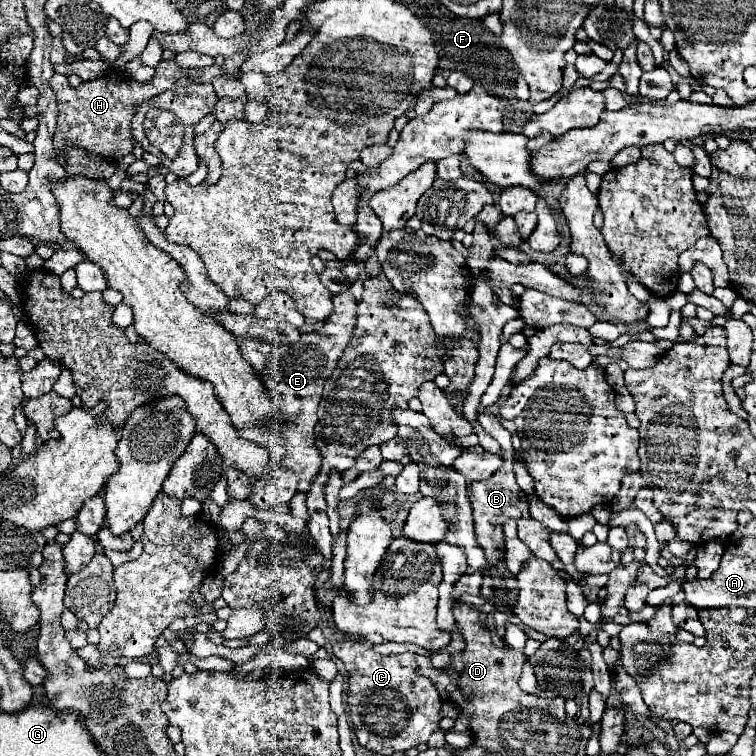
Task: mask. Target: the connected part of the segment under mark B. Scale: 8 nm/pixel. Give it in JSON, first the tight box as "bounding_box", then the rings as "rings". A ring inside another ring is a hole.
{"bounding_box":[469,411,529,565],"rings":[[[479,411],[477,415],[479,425],[493,437],[499,441],[501,445],[501,453],[503,453],[503,467],[499,471],[495,471],[491,477],[483,479],[483,481],[473,481],[469,485],[469,499],[471,499],[471,507],[473,507],[473,521],[475,521],[475,533],[477,533],[477,541],[485,551],[485,557],[489,561],[489,565],[495,565],[495,561],[499,557],[503,557],[503,525],[509,517],[529,517],[529,507],[527,507],[527,497],[521,491],[521,487],[515,481],[515,473],[513,473],[513,443],[511,443],[511,433],[507,429],[501,427],[499,419],[489,413],[489,411]]]}

